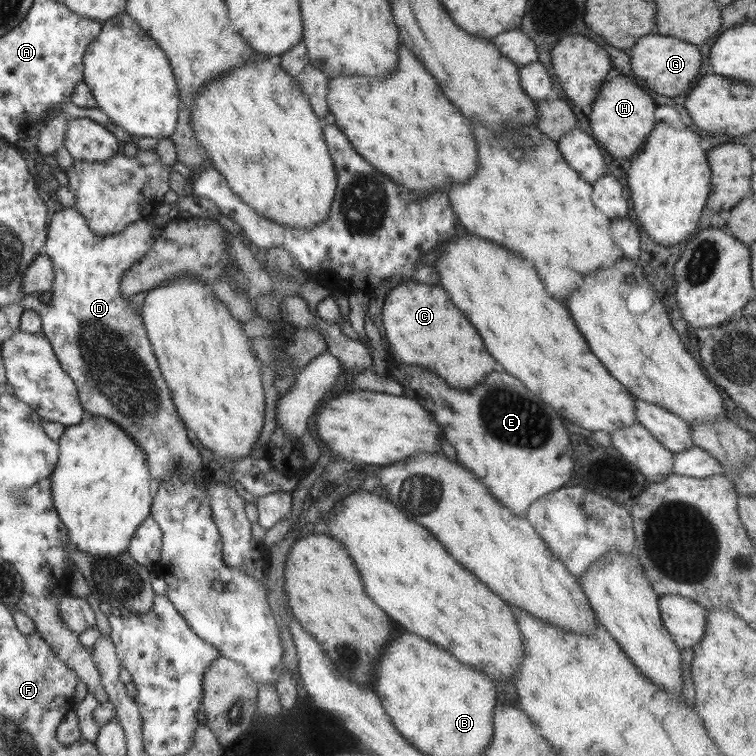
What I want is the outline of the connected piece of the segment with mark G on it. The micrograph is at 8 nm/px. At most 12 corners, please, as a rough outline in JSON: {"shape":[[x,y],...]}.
{"shape":[[647,34],[631,70],[653,92],[677,96],[697,76],[701,54],[671,36]]}

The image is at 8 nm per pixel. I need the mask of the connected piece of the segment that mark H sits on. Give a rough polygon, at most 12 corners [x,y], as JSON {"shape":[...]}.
{"shape":[[627,76],[604,80],[588,120],[597,146],[631,159],[657,123]]}

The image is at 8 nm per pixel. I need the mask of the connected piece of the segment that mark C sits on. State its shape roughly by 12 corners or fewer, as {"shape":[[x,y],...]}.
{"shape":[[437,286],[387,292],[381,318],[401,364],[475,386],[495,360]]}

